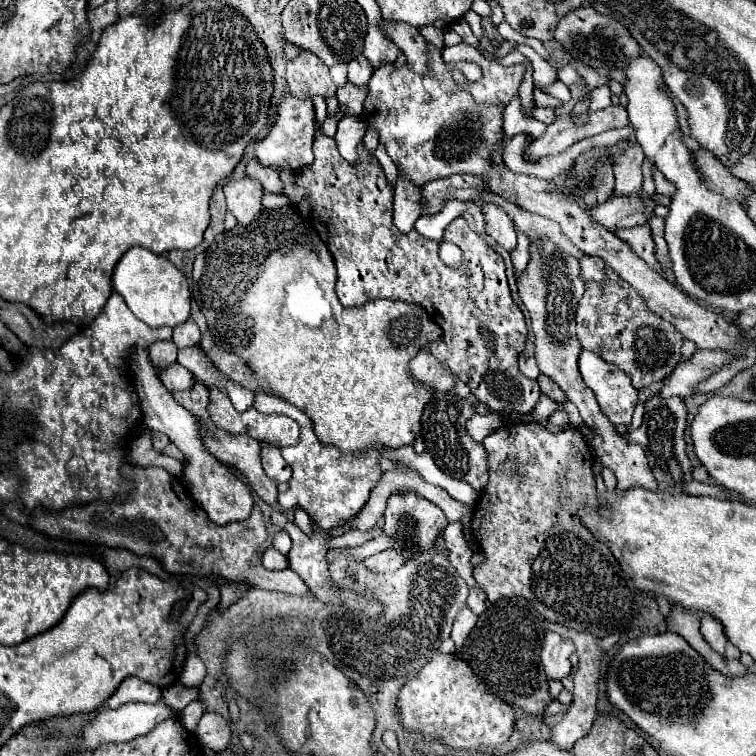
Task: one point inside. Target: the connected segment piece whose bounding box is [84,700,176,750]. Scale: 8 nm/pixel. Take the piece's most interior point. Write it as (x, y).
(134, 719)

